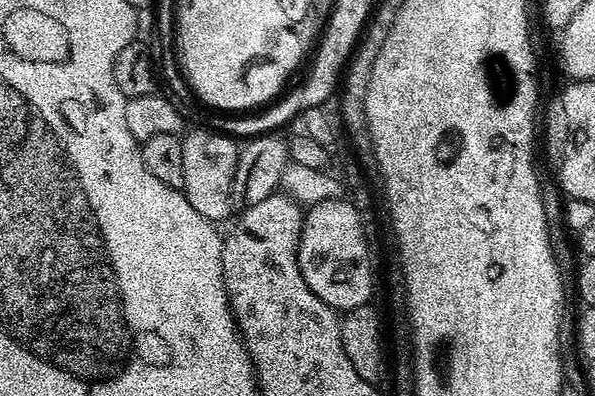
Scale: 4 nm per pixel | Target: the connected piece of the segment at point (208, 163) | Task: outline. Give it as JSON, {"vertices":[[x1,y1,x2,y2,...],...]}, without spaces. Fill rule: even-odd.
{"vertices":[[194,128,188,132,181,137,184,150,184,182,181,190,196,214,204,214,204,218,215,222,229,221,230,211,235,207,230,191,236,174,239,141,221,130,213,132,210,128]]}

